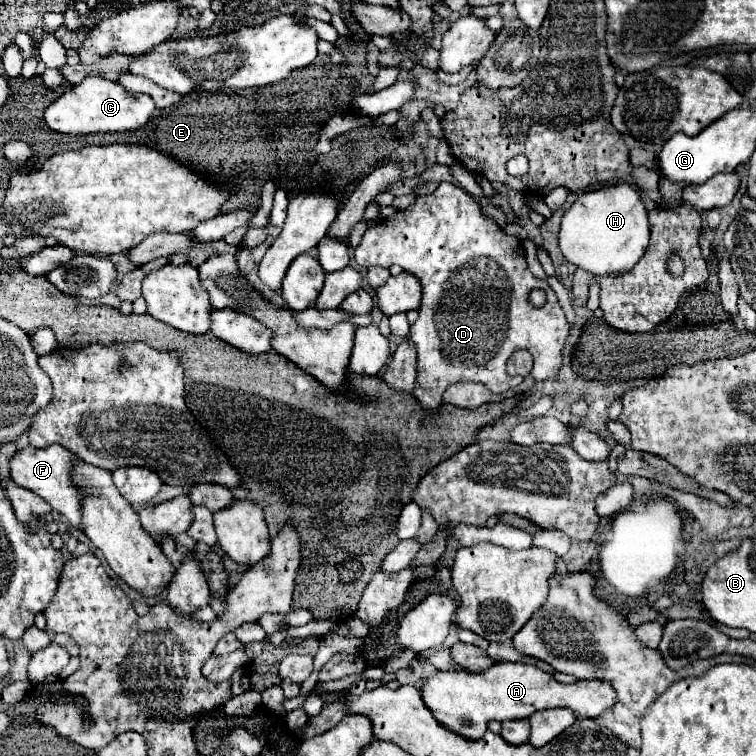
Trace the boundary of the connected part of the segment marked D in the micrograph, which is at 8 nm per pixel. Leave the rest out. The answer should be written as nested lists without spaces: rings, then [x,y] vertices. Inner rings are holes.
[[[441,181],[433,193],[417,195],[417,201],[409,209],[397,211],[393,217],[371,227],[355,249],[355,261],[365,269],[375,265],[387,269],[391,265],[399,265],[413,273],[423,285],[419,319],[411,325],[409,333],[419,353],[419,385],[415,387],[415,399],[423,407],[437,409],[441,405],[445,385],[455,381],[479,381],[497,395],[517,387],[523,379],[509,377],[505,371],[507,359],[517,349],[527,349],[533,355],[535,363],[531,377],[535,381],[545,381],[557,375],[561,367],[561,349],[569,333],[569,323],[557,301],[557,295],[547,281],[535,279],[527,271],[523,243],[517,237],[505,235],[497,221],[483,213],[479,201],[461,187]],[[533,289],[543,289],[547,293],[547,303],[543,307],[533,307],[529,303],[529,291]]]

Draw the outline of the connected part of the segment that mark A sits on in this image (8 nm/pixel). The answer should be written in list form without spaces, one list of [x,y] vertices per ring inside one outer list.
[[[497,663],[491,669],[483,673],[467,673],[467,671],[441,671],[437,675],[431,675],[429,679],[423,679],[423,701],[425,705],[435,713],[437,721],[443,721],[449,729],[455,729],[455,733],[463,733],[463,737],[479,739],[487,731],[487,723],[491,719],[525,719],[531,717],[535,711],[543,709],[557,709],[557,707],[569,707],[575,715],[579,717],[599,717],[603,711],[611,709],[611,705],[617,699],[617,693],[611,683],[601,681],[601,679],[591,679],[591,681],[577,681],[571,685],[557,683],[549,673],[537,669],[535,665],[525,665],[525,663]]]

